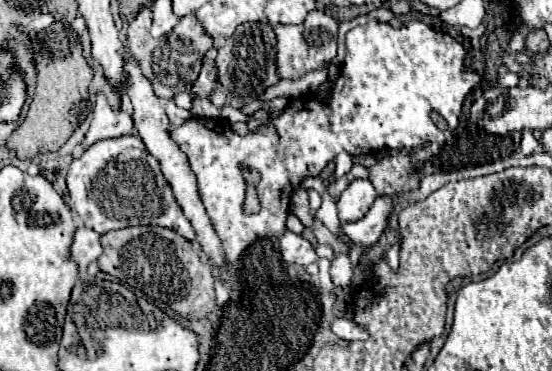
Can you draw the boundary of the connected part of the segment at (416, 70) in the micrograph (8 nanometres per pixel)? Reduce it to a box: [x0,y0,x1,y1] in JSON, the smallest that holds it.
[171,21,481,274]

